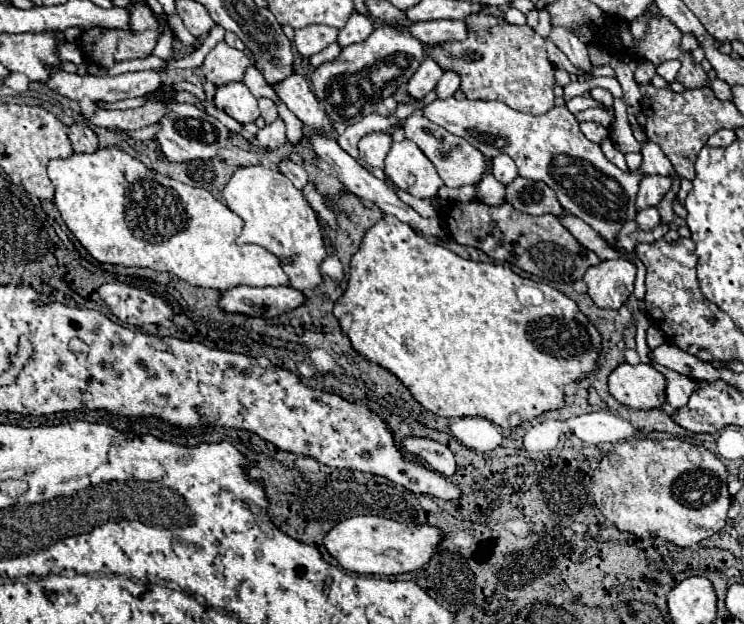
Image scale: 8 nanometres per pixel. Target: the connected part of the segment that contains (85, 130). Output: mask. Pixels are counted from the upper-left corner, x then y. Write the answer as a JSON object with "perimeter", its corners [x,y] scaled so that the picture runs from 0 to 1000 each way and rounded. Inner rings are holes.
{"perimeter":[[[98,197],[90,210],[101,245],[125,245],[133,236],[128,213],[114,197]]]}

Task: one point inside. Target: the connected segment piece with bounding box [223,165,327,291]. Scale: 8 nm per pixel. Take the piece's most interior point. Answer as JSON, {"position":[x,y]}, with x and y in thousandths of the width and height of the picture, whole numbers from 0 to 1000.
{"position":[372,346]}

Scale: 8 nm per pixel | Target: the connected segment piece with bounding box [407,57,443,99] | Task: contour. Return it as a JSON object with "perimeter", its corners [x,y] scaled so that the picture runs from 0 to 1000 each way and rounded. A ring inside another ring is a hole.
{"perimeter":[[[571,91],[571,98],[569,98],[566,107],[560,111],[560,117],[558,117],[558,120],[550,127],[550,133],[547,133],[550,152],[555,152],[558,159],[571,155],[577,146],[585,143],[585,136],[587,136],[587,130],[593,127],[593,120],[595,120],[593,104],[590,104],[585,95]]]}

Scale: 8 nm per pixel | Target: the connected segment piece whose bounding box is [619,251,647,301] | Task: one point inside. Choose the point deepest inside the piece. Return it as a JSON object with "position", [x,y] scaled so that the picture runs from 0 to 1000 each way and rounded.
{"position":[860,460]}

